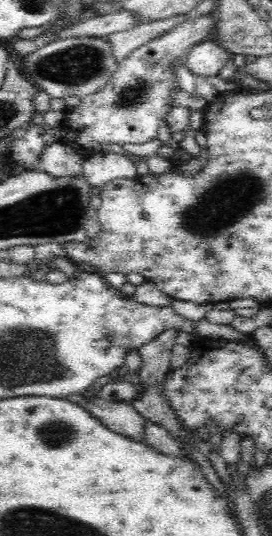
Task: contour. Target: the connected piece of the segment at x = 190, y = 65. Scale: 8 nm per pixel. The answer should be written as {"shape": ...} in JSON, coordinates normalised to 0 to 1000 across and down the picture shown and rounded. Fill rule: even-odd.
{"shape":[[[790,71],[724,82],[684,106],[684,127],[721,144],[776,144],[805,138],[842,106]]]}

